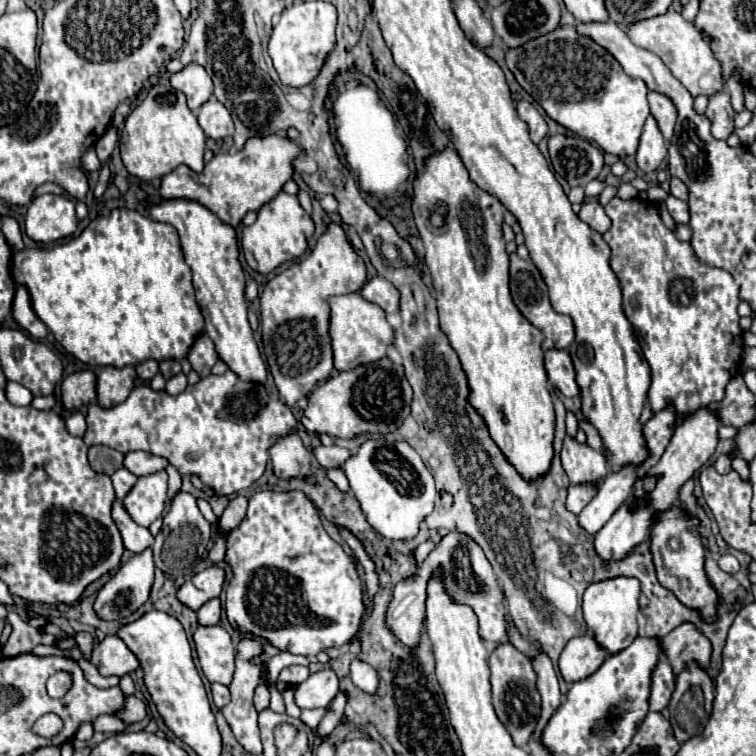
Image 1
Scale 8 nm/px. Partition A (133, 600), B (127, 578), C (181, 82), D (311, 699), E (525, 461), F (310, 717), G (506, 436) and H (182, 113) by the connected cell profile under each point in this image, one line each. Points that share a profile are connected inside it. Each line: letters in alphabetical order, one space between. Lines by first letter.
A B
C
D
E G
F
H

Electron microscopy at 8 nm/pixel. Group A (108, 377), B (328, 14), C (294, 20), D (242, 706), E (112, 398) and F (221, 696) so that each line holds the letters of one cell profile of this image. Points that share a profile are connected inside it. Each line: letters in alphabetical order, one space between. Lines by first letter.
A E
B C
D
F

